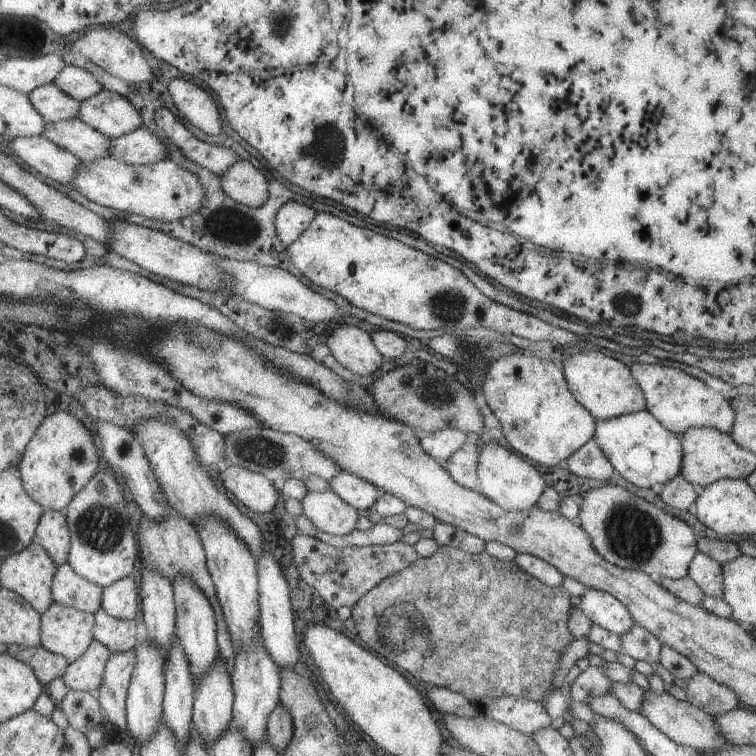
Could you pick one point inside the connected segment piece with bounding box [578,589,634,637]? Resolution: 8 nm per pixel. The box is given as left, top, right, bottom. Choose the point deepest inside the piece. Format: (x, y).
(601, 608)

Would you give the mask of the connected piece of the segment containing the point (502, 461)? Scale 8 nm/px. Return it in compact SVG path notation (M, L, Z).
M492 443L481 446L476 475L480 480L479 494L507 511L525 511L532 508L547 488L541 474L535 468L519 456L515 456L513 452Z

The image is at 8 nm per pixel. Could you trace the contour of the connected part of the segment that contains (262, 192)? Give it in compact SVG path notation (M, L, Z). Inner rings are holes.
M239 160L220 176L225 193L236 202L260 208L269 200L269 180L249 160Z

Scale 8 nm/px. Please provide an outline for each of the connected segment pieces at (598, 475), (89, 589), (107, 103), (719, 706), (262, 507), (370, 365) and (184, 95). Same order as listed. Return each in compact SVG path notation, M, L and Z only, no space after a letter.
M594 437L571 454L563 465L574 476L597 481L609 481L613 472Z
M70 563L58 568L52 590L61 605L93 615L102 608L104 589L77 574Z
M108 89L81 101L78 119L111 139L124 136L144 125L144 119L133 102Z
M698 671L685 682L686 702L713 718L726 714L737 706L735 694L729 688L715 683L707 674Z
M231 464L219 478L237 500L254 512L272 512L280 502L281 490L265 474Z
M340 324L326 343L345 368L361 377L377 373L387 360L377 349L372 332L357 326Z
M177 78L171 82L171 95L184 120L207 135L220 136L223 118L213 96L197 84Z

